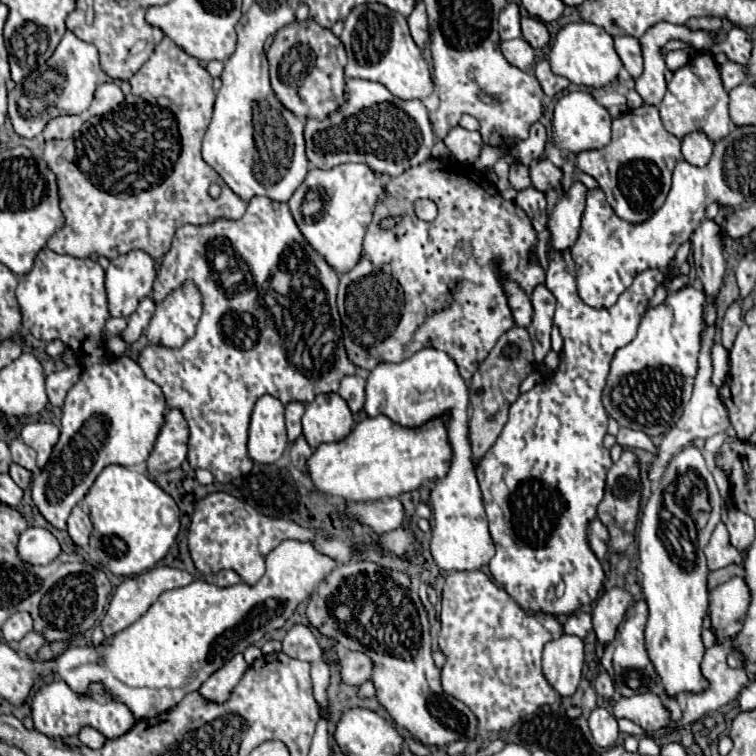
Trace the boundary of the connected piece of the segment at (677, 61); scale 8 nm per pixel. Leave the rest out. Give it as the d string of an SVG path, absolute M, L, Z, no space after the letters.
M673 50L665 56L665 64L669 70L677 70L681 66L685 66L691 58L691 50Z

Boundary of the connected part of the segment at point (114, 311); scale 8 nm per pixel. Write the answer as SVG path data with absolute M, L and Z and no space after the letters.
M131 250L129 254L113 258L105 272L111 316L127 318L133 314L137 304L151 294L155 278L155 260L143 250Z

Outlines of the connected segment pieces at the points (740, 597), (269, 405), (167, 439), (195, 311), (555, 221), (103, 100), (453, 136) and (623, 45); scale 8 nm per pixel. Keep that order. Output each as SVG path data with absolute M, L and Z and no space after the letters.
M733 576L709 592L709 612L713 632L719 640L735 638L743 626L751 594L743 578Z
M261 396L251 414L249 456L259 464L273 464L285 452L289 440L285 434L283 404L275 396Z
M173 408L165 414L165 424L159 432L155 448L147 458L147 466L153 472L169 472L181 466L187 458L189 428L181 410Z
M187 282L181 290L173 290L161 304L157 304L153 318L145 328L145 336L149 344L177 348L195 334L199 318L201 294L193 282Z
M573 182L569 192L561 196L559 204L555 206L551 218L549 218L549 232L551 232L551 246L553 250L565 250L571 248L577 240L579 226L581 226L581 214L585 208L585 196L587 188L581 182Z
M105 82L99 84L95 90L95 100L89 106L89 114L91 116L99 116L99 114L107 114L109 110L115 110L121 102L123 102L123 92L115 82Z
M461 126L453 128L447 138L443 140L447 144L447 148L453 152L453 156L461 162L461 164L473 164L483 148L483 140L479 132L469 132Z
M621 36L615 38L615 48L623 60L623 66L633 78L639 78L643 72L643 58L641 58L641 44L637 38Z

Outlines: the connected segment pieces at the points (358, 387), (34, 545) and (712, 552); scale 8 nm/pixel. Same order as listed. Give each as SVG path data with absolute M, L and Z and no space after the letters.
M359 374L345 376L341 380L339 396L345 398L351 412L359 412L363 408L363 402L365 402L365 378L359 376Z
M33 526L19 538L19 554L29 564L49 564L61 554L61 544L49 530Z
M719 522L713 530L713 536L709 544L705 546L705 556L707 556L707 566L709 570L719 570L729 566L729 562L741 562L739 550L735 550L729 542L729 532L723 522Z

